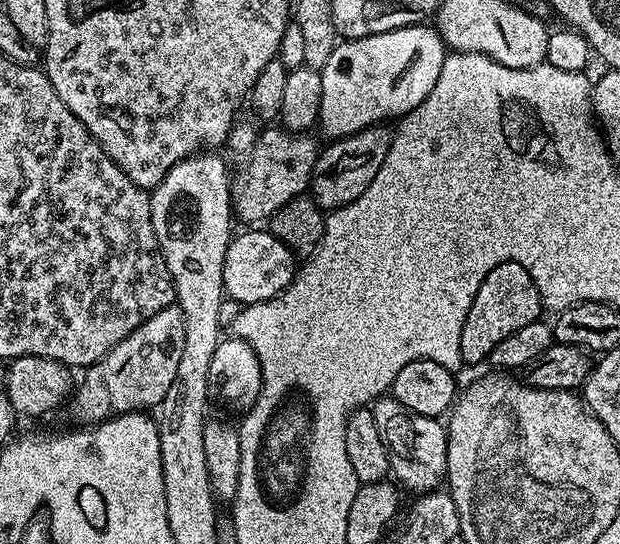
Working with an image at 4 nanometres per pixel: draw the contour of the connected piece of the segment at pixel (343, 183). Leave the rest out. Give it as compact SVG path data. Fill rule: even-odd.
M375 125L363 131L355 132L352 135L340 137L332 141L331 146L326 146L320 151L319 158L314 164L314 174L311 175L309 190L315 203L324 210L334 210L355 201L357 197L365 192L369 183L376 177L377 170L385 160L388 153L388 146L391 144L392 133L384 125Z

